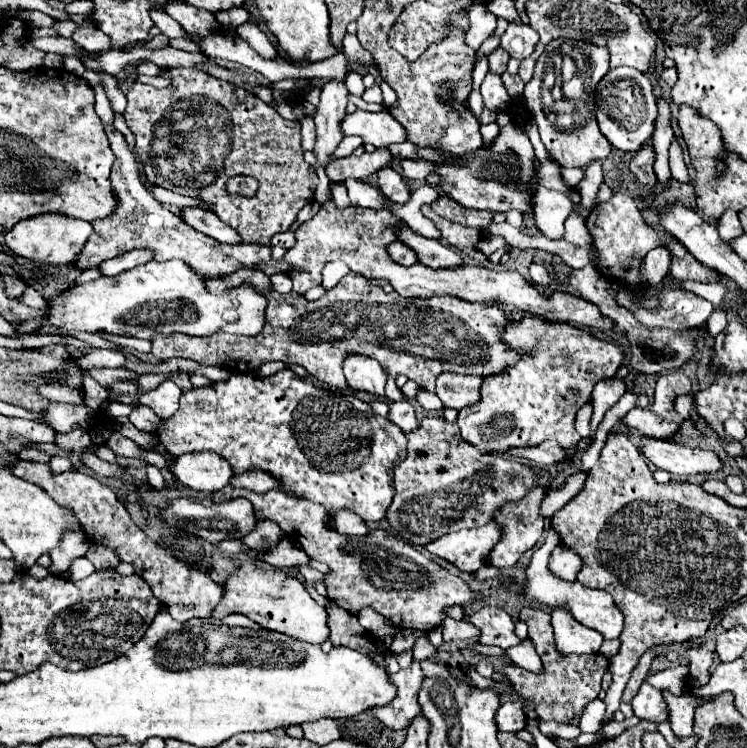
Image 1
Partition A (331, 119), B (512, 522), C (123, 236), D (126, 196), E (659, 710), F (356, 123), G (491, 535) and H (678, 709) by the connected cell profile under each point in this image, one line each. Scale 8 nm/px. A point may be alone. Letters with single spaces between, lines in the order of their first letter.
A
B
C D
E
F
G
H

